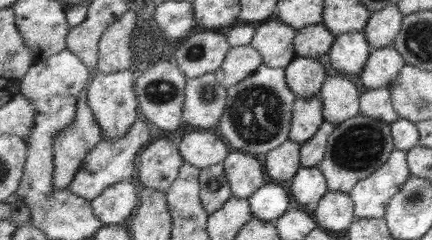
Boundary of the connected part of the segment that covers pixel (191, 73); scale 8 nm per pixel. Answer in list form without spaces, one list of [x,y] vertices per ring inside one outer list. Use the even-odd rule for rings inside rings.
[[[204,30],[183,39],[173,60],[188,79],[196,78],[219,70],[231,47],[227,36]]]

